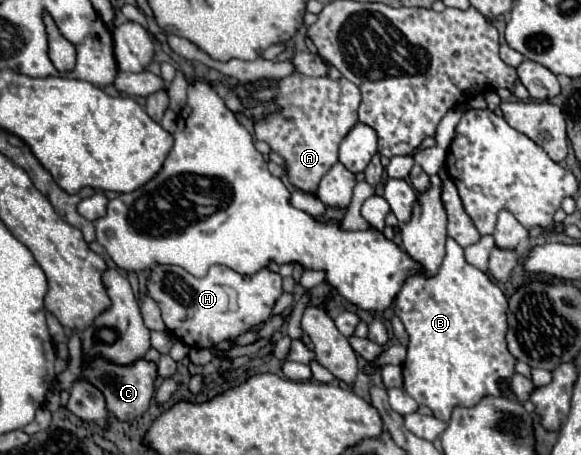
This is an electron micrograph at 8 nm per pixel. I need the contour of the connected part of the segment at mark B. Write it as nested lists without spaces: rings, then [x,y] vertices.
[[[447,239],[447,255],[439,267],[439,271],[431,277],[409,277],[403,285],[403,289],[399,291],[397,299],[395,299],[395,315],[403,321],[407,333],[409,333],[409,345],[407,345],[407,359],[403,363],[403,377],[405,377],[405,391],[419,403],[419,405],[427,405],[433,415],[441,421],[449,421],[451,419],[451,411],[453,407],[473,407],[477,405],[485,395],[493,395],[493,397],[499,397],[503,395],[503,389],[501,389],[501,381],[509,383],[509,389],[511,389],[511,379],[515,375],[515,363],[517,359],[513,355],[509,355],[509,349],[507,349],[507,343],[505,343],[505,335],[507,335],[507,319],[505,319],[505,307],[507,307],[507,297],[505,293],[501,291],[501,287],[489,279],[489,275],[473,265],[469,265],[463,257],[463,249],[453,241],[453,239]]]

